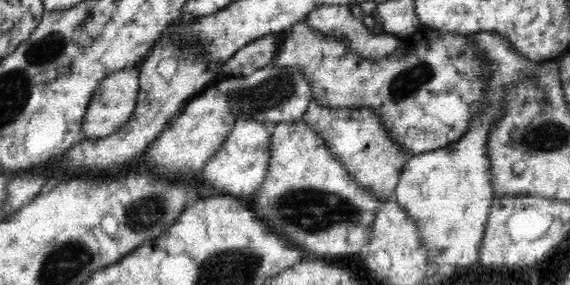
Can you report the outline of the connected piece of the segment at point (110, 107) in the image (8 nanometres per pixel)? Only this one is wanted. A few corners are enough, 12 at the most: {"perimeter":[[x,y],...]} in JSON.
{"perimeter":[[140,68],[107,75],[91,95],[83,136],[114,135],[132,117]]}

